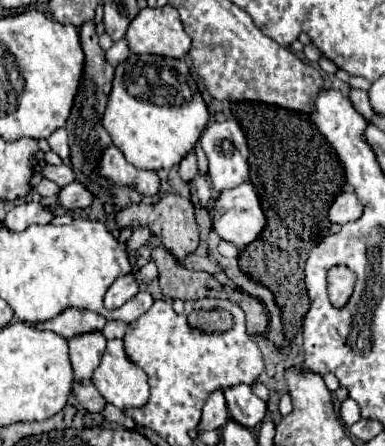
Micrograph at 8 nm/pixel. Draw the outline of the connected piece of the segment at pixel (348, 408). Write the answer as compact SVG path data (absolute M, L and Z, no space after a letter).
M346 398L340 404L340 416L342 416L342 420L344 420L346 426L352 426L354 422L360 420L360 406L352 398Z

